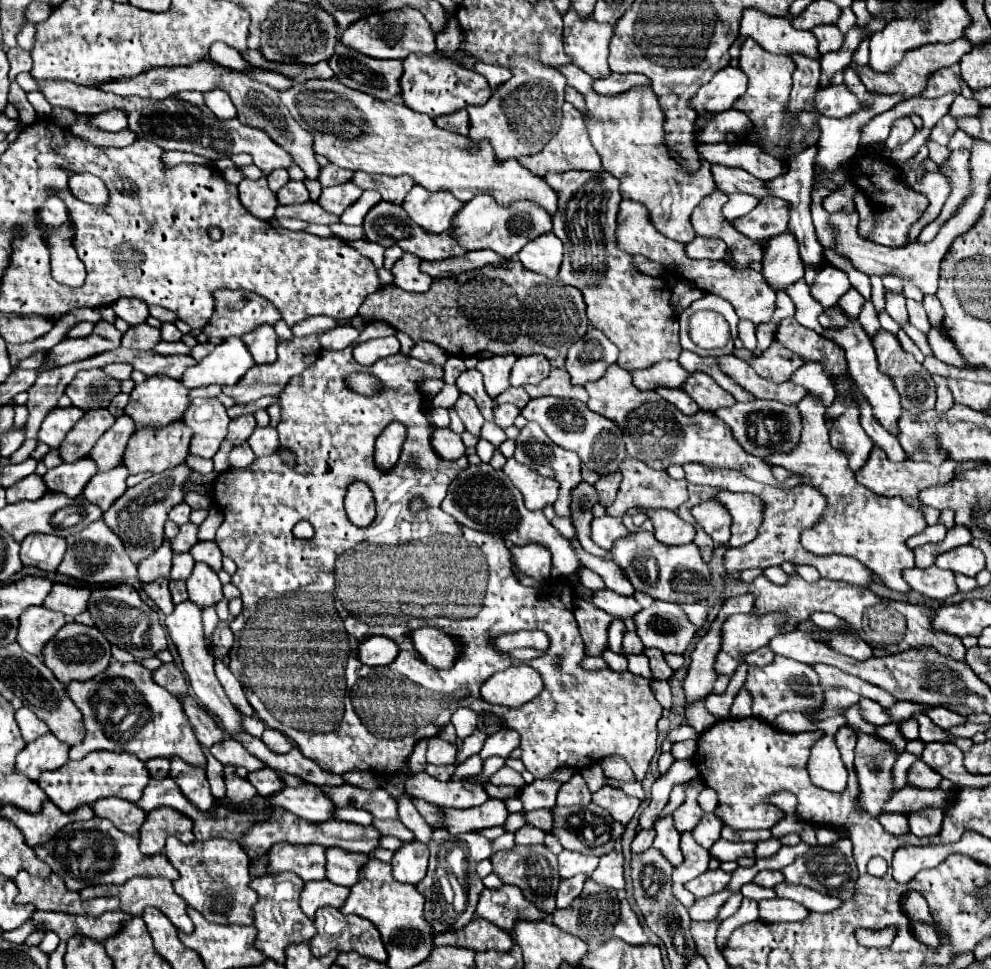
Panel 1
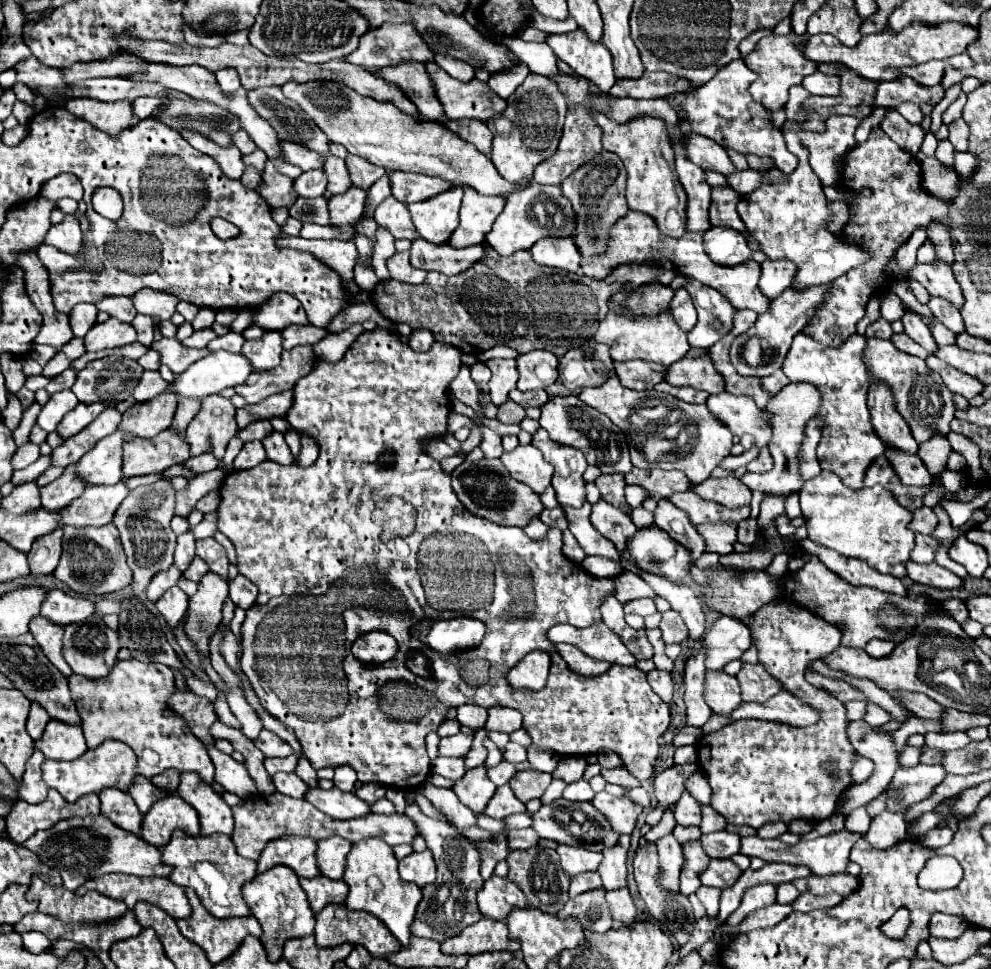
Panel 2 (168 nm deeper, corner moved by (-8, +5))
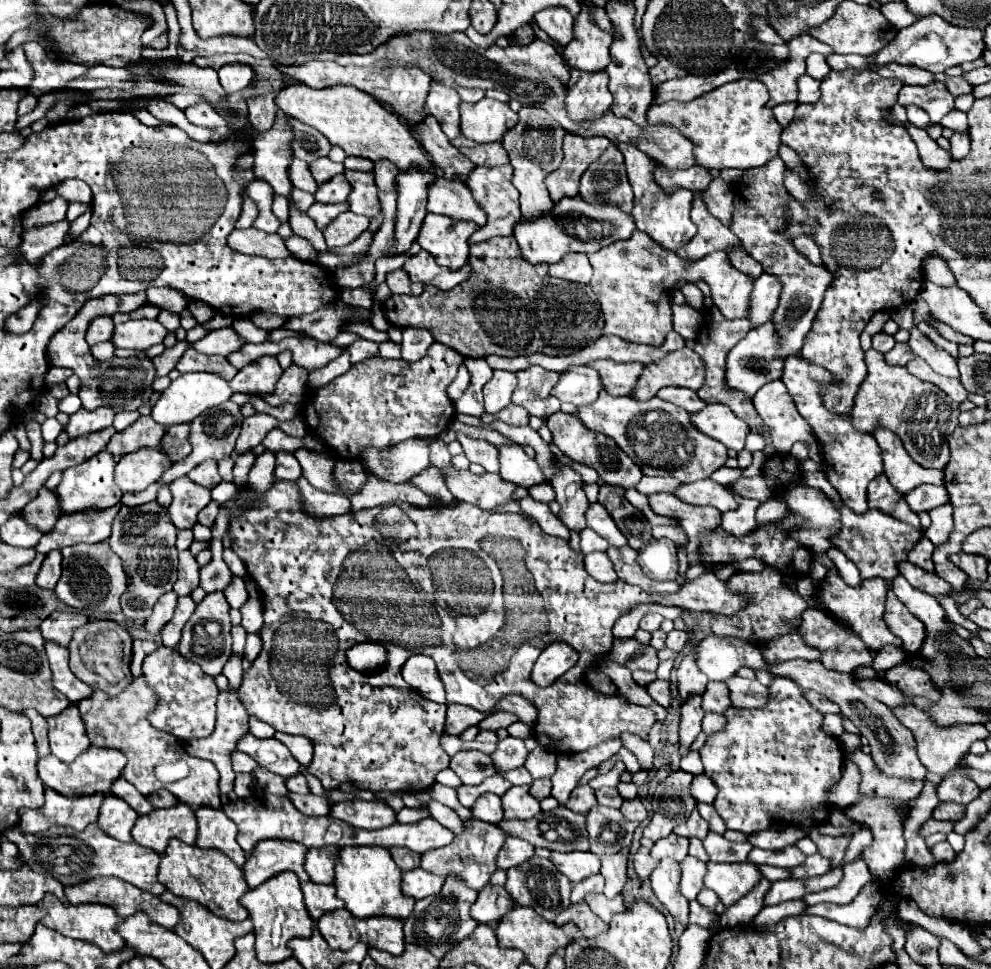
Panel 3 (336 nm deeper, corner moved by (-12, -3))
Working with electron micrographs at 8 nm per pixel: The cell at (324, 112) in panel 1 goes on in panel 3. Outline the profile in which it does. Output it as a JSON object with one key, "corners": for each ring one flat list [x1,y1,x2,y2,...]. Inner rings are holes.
{"corners":[[301,82,283,88,277,98,277,106,297,120,317,128,331,144,341,146,347,156,359,156,367,160,391,160,401,172,411,168,431,170,433,162,429,160,423,146,417,142,413,132,395,116,391,110,383,108,373,96,353,88,353,86,331,86,323,90,309,88]]}

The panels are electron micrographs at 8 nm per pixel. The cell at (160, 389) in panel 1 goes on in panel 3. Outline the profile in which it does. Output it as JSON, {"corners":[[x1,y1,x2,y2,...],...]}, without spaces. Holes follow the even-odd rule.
{"corners":[[139,416,137,422,133,422,129,428,115,432,105,450,111,452,113,456,121,458,143,446,155,448,161,442,161,436,165,432,167,430,163,428,163,424,155,424,155,420,151,420,151,416]]}

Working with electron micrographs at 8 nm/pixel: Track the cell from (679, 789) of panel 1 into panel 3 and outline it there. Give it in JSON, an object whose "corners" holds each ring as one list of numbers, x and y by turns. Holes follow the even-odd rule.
{"corners":[[669,834,667,838,661,838,653,844,651,848,651,856,661,860,665,856,681,862,685,856,687,856,687,846,689,846,689,840,687,838,681,838,681,836,675,836,675,834]]}

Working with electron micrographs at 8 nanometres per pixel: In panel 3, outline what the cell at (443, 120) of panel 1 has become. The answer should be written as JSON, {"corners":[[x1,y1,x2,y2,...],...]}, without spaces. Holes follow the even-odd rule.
{"corners":[[459,136,453,140,455,148,459,148,459,152,463,152,473,164,477,166,501,166,507,164,507,152,501,146,501,142,495,144,475,144,471,140,467,140,465,136]]}

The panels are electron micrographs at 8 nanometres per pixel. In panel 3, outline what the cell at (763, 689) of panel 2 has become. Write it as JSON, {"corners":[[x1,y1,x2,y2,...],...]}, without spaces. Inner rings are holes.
{"corners":[[731,694,731,700,733,700,733,706,735,708,759,708,759,706,764,706,768,699,763,696,753,696,753,694,739,694,733,698]]}

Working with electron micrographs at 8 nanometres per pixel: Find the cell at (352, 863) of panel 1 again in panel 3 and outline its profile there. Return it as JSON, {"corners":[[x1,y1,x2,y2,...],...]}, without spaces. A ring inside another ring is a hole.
{"corners":[[311,848,307,852,305,870,313,882,333,884,337,858,339,858,339,848]]}

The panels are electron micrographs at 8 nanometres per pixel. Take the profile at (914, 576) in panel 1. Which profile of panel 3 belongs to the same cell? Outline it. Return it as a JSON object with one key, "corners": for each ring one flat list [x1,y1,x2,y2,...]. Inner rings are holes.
{"corners":[[901,562,901,564,899,564,899,574,903,574,905,580,907,580,913,588,923,590,923,592,927,592,927,594,933,594,933,596,937,596,937,598,943,598,943,596,947,596,947,594,951,592,951,586,949,586,943,578,939,578,937,574,925,572,925,570,913,566,911,562]]}

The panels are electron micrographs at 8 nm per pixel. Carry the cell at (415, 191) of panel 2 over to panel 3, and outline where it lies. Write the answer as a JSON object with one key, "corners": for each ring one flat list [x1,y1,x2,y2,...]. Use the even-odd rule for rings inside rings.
{"corners":[[441,176,435,178,433,184,427,188,429,192,429,202,427,202,427,212,433,214,445,214,457,220,471,220,477,226,485,224,485,212,475,204,471,198,471,192,467,186,459,180,445,180]]}

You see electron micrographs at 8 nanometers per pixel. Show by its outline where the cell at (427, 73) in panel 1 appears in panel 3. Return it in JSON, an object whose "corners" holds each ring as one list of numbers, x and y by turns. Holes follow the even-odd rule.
{"corners":[[483,98,475,110,461,112,461,134,475,142,499,142,503,134,519,122,509,104]]}

